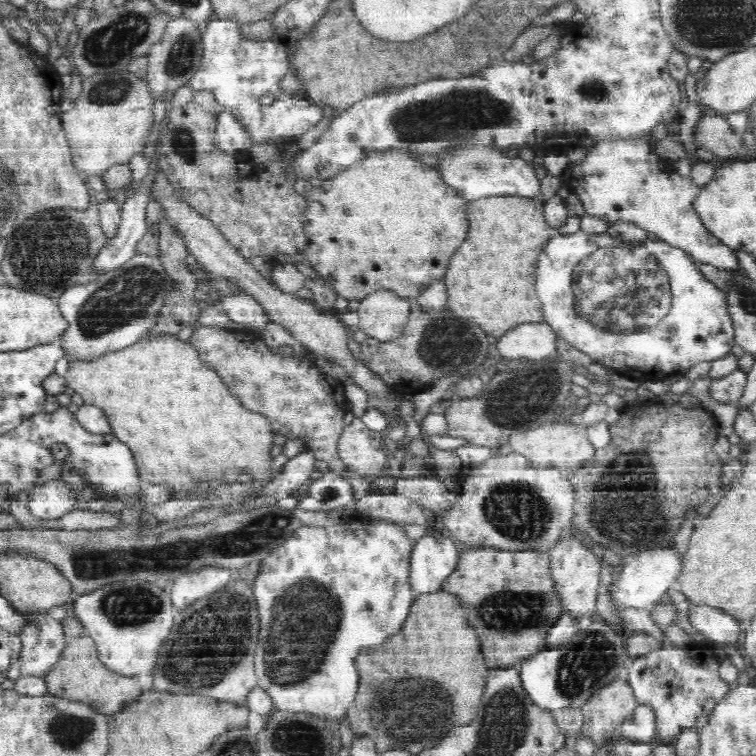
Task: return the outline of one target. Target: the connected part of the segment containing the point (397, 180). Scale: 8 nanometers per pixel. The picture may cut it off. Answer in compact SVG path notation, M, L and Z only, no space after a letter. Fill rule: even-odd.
M391 150L371 152L338 175L311 183L308 188L304 229L310 243L304 258L318 276L329 281L336 293L350 303L358 303L378 289L415 299L428 286L443 280L451 256L466 240L470 228L470 220L466 220L468 200L458 189L414 155Z

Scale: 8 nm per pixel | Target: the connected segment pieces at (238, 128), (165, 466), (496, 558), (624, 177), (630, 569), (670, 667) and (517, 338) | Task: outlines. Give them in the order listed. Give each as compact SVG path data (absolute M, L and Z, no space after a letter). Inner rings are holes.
M222 111L217 115L214 142L218 150L224 152L242 151L244 147L250 149L252 142L242 123L231 114Z
M176 335L143 336L142 341L117 352L84 362L69 360L63 376L69 388L78 392L85 404L102 410L113 435L135 456L139 478L144 485L164 485L172 494L185 495L196 488L206 488L206 482L214 480L206 476L214 472L216 476L222 476L228 470L240 470L252 474L256 482L266 482L270 478L270 421L262 414L244 409L242 403L232 397L216 371L205 366L189 342L182 341Z
M461 549L456 570L448 576L441 590L456 595L468 612L468 620L478 632L490 669L511 667L546 646L548 630L565 612L560 606L554 579L550 578L550 565L548 550L538 554L534 550ZM496 608L500 608L498 614Z
M650 135L647 136L636 136L630 137L628 139L616 139L614 141L598 141L588 152L585 153L584 160L581 160L579 163L573 163L568 170L566 170L566 178L564 178L564 182L566 182L566 186L568 186L572 192L577 194L577 197L582 202L584 210L590 216L598 217L604 219L606 222L610 224L614 224L614 222L632 222L647 230L652 237L658 238L660 240L664 240L668 244L671 244L674 248L681 248L684 252L687 252L690 256L694 257L696 262L711 264L716 268L722 269L738 269L739 259L738 253L736 253L735 249L722 244L708 229L704 226L704 223L701 221L700 216L696 214L696 211L692 208L693 198L697 196L697 193L700 192L701 187L692 182L690 176L688 178L684 178L684 176L678 176L674 170L672 170L672 163L669 160L660 160L658 156L656 156L656 152L654 152L655 142L652 144L648 142L650 139Z
M674 546L672 548L656 548L639 552L638 555L626 556L624 564L620 564L622 572L617 572L616 577L607 586L612 604L616 607L643 608L650 611L659 603L667 590L675 586L682 564L683 556L674 549Z
M669 643L662 646L662 650L652 650L644 656L634 658L626 682L636 702L652 708L653 714L656 715L656 738L662 740L663 744L668 744L680 732L694 727L700 716L710 716L716 704L724 700L725 694L733 687L719 677L718 662L714 658L698 656L690 650L686 652L686 647Z
M546 321L522 324L496 341L494 354L502 360L542 360L555 356L557 342L556 332Z

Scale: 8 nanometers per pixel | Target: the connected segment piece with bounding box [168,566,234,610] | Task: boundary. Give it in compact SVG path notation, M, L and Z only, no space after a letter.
M204 566L196 572L183 574L168 588L173 606L177 610L185 609L195 600L216 592L233 579L232 574L234 572L228 568L216 566Z

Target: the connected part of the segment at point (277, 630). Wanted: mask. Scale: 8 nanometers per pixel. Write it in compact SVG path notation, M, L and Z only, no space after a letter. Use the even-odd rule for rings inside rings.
M374 521L370 522L370 524L362 524L362 522L352 522L350 524L352 528L348 528L348 526L344 526L344 524L338 524L334 527L322 528L322 527L300 527L290 538L286 538L283 540L278 546L275 546L272 549L272 552L268 554L268 557L262 561L262 566L260 566L257 576L254 580L254 592L256 592L256 606L258 606L258 612L260 612L260 638L258 638L258 648L256 648L256 660L254 660L254 666L256 666L256 674L258 674L258 680L260 680L260 687L262 687L273 700L273 705L276 710L285 710L285 711L296 711L296 712L307 712L309 715L320 715L322 718L330 718L330 719L338 719L344 718L347 716L347 711L349 707L353 704L356 698L356 690L358 690L358 680L360 680L360 676L358 676L358 672L356 672L356 666L352 664L352 660L356 660L356 656L360 654L360 650L364 648L364 646L374 646L374 644L382 644L384 640L388 640L388 636L392 636L392 632L400 632L400 628L402 628L402 624L404 624L404 620L406 620L406 616L408 616L408 612L410 612L410 608L413 604L413 601L416 598L416 594L412 590L412 583L410 583L409 579L409 556L412 553L413 545L415 541L408 537L406 531L397 525L396 523L387 523L386 521ZM330 660L330 664L326 664L328 668L330 668L330 672L324 672L322 670L322 662L328 662ZM264 674L284 674L282 678L278 678L278 680L282 680L282 682L270 682L270 680L276 680L276 678L268 678L268 676L264 676Z

